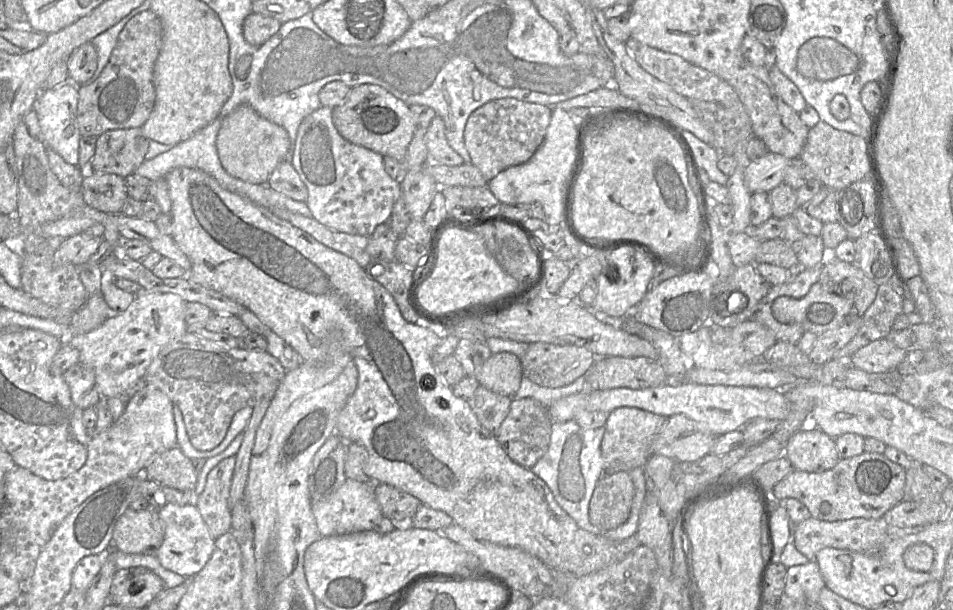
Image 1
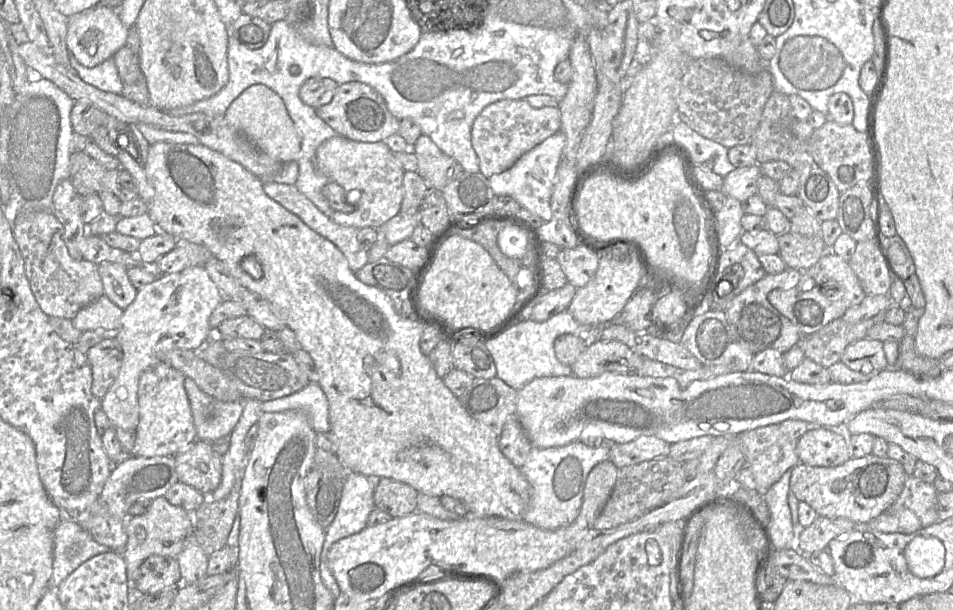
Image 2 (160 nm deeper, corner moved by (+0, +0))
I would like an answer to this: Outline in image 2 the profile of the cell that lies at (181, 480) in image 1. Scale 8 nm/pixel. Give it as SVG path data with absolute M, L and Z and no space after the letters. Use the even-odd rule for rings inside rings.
M199 440L173 456L178 482L191 486L207 498L220 485L223 470L222 456L213 450L211 443Z

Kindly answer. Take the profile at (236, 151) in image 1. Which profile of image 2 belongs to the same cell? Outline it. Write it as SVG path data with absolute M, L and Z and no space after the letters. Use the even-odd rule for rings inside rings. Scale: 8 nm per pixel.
M262 84L246 88L227 108L226 122L249 140L257 149L281 163L297 160L300 140L297 129L290 118L283 100Z

